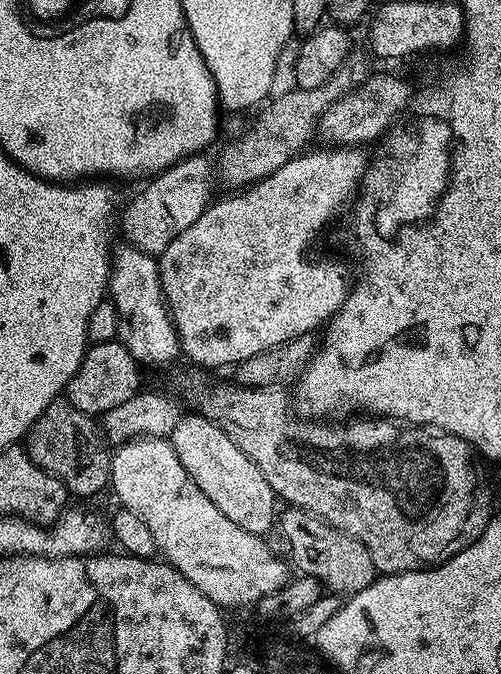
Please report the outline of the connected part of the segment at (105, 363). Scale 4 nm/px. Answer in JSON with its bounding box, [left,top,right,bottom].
[66,339,141,418]

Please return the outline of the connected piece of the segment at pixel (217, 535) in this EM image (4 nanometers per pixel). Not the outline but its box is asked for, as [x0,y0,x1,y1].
[110,436,290,609]

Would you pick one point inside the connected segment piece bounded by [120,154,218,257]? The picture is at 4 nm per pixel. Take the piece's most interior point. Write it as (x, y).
(173, 200)

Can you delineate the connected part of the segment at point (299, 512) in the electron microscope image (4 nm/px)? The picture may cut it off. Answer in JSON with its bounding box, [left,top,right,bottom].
[278,507,378,598]

